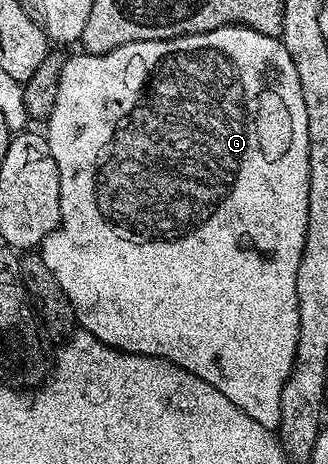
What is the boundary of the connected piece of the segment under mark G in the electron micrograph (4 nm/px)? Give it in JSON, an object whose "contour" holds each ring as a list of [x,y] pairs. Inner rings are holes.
{"contour":[[[227,25],[218,27],[214,31],[182,35],[174,39],[161,41],[135,41],[126,43],[109,53],[77,52],[77,57],[69,56],[62,67],[62,75],[58,79],[58,99],[54,103],[54,111],[46,122],[46,136],[48,146],[54,155],[54,163],[58,163],[60,176],[60,226],[45,239],[38,252],[40,258],[50,267],[50,275],[58,279],[58,287],[71,303],[76,316],[76,325],[83,332],[94,335],[102,343],[112,349],[120,349],[123,353],[137,353],[147,357],[161,357],[172,361],[178,367],[198,375],[210,387],[222,391],[234,407],[238,407],[250,419],[262,423],[262,427],[276,431],[280,428],[282,415],[282,389],[294,367],[294,357],[298,347],[298,263],[302,263],[302,251],[306,243],[306,229],[308,227],[308,212],[310,211],[310,151],[308,150],[308,120],[306,119],[306,103],[302,99],[302,87],[298,79],[298,71],[294,71],[294,59],[290,59],[290,51],[286,51],[284,42],[279,37],[262,35],[245,25]]]}

